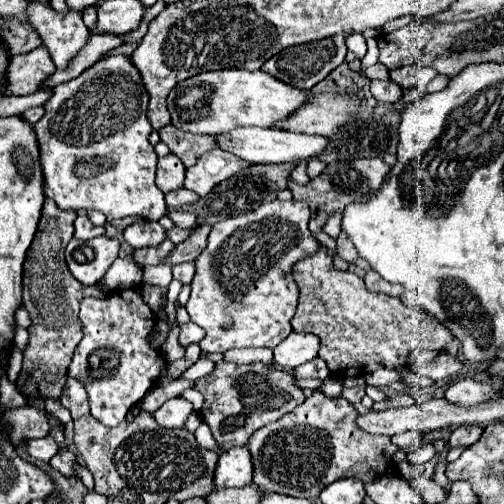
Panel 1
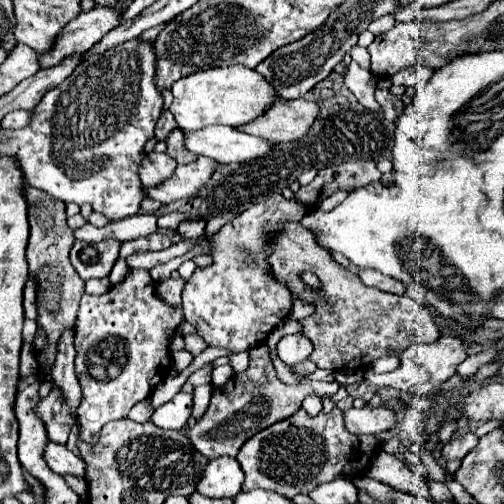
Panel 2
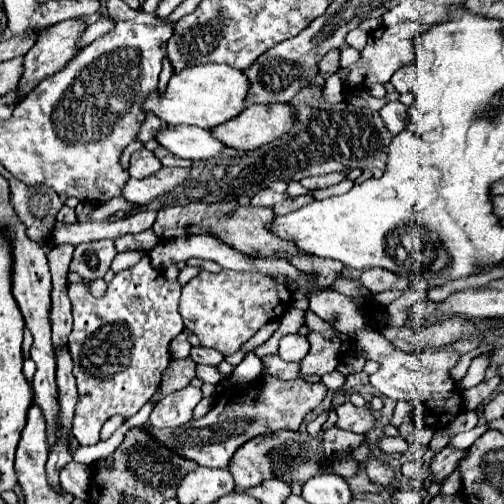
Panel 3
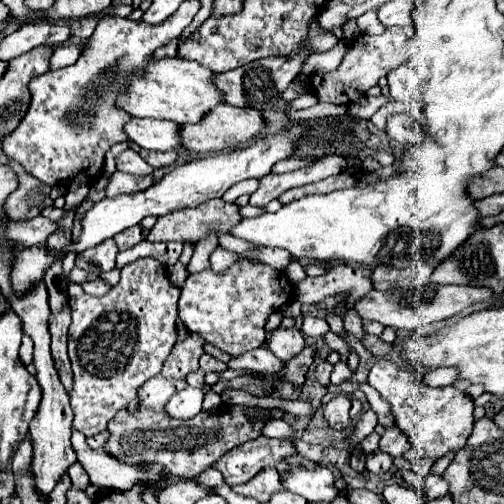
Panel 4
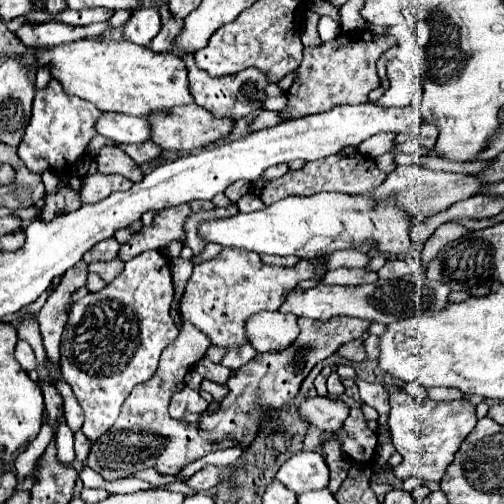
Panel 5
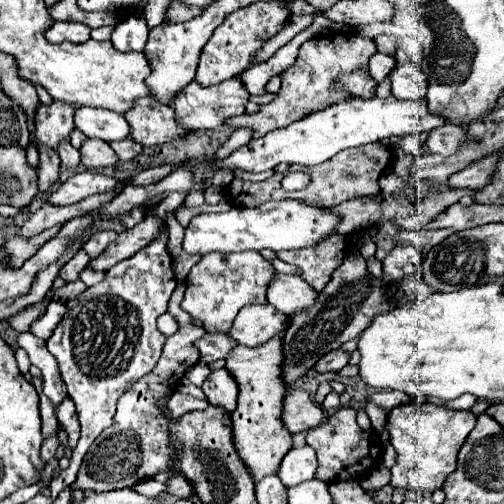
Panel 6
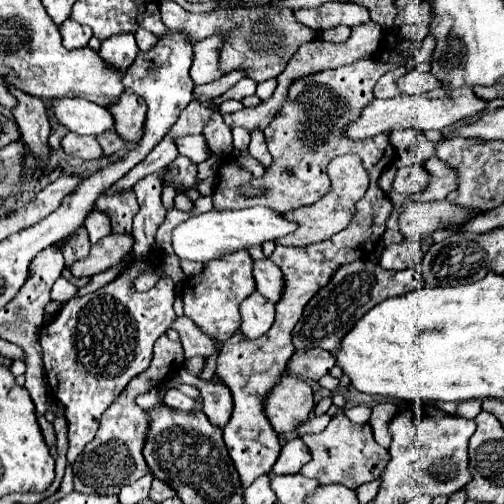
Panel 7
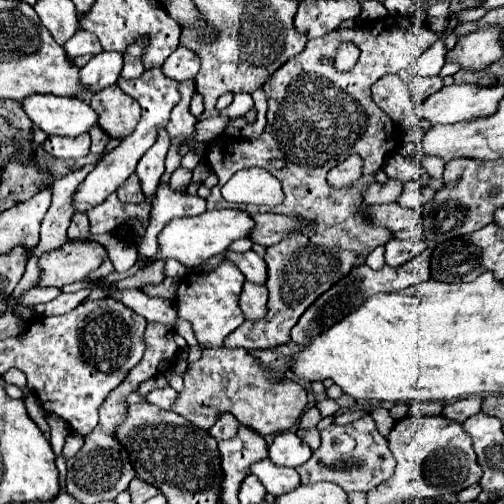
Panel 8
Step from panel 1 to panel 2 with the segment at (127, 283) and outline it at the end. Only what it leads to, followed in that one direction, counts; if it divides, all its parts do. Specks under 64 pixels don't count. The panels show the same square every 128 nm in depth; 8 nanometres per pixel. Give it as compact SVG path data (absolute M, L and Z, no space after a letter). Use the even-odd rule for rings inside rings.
M118 258L116 264L114 264L114 268L112 268L112 272L110 272L110 282L112 284L122 282L122 278L126 278L128 272L130 272L130 266L124 262L124 258Z

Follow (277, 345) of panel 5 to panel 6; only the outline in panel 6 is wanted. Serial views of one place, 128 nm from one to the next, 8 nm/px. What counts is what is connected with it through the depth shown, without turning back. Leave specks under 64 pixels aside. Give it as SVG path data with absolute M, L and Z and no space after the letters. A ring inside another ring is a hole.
M254 304L244 306L232 324L232 332L228 332L238 344L256 348L274 336L278 336L286 328L286 316L276 312L270 304Z

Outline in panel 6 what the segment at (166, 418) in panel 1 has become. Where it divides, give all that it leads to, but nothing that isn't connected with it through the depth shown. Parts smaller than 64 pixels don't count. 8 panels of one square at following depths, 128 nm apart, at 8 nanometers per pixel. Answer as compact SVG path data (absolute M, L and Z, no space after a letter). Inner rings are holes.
M174 392L168 400L168 410L170 410L170 418L180 418L188 412L194 412L194 410L204 410L208 406L208 402L204 400L198 400L194 396L188 396L188 394L182 394L182 392Z

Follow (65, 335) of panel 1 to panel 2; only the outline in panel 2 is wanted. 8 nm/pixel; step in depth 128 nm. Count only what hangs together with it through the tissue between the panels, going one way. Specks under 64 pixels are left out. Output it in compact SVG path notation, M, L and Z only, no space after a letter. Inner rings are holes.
M28 188L28 220L30 220L30 242L26 248L26 260L30 268L30 276L36 284L36 296L38 296L38 330L44 330L48 344L40 350L40 356L44 356L44 364L52 366L58 354L58 342L64 330L74 330L76 326L76 312L80 298L84 294L84 280L78 276L78 272L72 268L68 252L74 244L74 234L66 222L66 208L58 200L52 200L46 192L40 192L38 188Z

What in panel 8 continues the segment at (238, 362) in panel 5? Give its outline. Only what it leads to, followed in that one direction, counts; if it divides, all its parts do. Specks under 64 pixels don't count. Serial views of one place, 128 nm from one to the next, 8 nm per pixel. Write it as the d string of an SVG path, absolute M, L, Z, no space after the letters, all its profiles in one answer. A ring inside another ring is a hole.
M112 290L108 296L116 296L118 300L124 300L124 304L130 304L134 312L140 312L148 322L160 322L164 326L174 328L178 312L170 300L164 298L150 298L142 290Z

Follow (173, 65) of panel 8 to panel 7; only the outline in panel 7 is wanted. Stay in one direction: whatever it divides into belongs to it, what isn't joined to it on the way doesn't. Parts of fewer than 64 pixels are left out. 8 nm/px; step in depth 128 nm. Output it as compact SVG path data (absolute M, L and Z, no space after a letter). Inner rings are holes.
M216 32L198 44L194 44L194 62L192 62L192 80L202 86L214 80L220 80L224 72L220 70L220 48L224 44L226 34Z

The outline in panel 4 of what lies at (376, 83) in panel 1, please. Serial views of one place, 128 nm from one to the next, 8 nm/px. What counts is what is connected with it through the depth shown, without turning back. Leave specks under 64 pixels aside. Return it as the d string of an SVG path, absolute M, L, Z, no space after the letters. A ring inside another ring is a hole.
M392 114L388 116L388 126L386 132L392 140L400 144L418 144L424 140L424 130L408 116L408 114Z

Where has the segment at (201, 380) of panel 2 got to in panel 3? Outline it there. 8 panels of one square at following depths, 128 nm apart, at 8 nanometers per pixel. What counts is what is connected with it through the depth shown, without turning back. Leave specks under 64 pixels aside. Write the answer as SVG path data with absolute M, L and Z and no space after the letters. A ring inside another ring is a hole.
M197 365L196 376L203 381L203 383L210 383L216 385L224 376L220 374L216 366Z

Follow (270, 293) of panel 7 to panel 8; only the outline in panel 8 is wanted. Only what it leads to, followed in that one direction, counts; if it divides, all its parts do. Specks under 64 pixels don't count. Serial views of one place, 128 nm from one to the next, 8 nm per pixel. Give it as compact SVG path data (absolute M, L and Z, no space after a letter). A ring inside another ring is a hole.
M228 252L228 260L236 262L236 266L240 268L240 272L246 276L248 282L252 284L266 284L268 280L268 268L262 256L258 256L256 252L244 252L244 254L236 254L236 252Z

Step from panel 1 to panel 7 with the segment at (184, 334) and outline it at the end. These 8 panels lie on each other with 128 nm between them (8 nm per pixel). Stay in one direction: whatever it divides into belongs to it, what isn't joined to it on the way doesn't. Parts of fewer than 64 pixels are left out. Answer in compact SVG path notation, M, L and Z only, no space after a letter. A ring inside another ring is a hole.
M183 368L163 387L170 389L177 383L191 384L191 382L200 390L202 412L208 416L208 420L212 420L212 424L224 426L230 420L230 414L232 414L232 408L234 408L230 388L224 382L220 382L220 380L201 380L189 374Z

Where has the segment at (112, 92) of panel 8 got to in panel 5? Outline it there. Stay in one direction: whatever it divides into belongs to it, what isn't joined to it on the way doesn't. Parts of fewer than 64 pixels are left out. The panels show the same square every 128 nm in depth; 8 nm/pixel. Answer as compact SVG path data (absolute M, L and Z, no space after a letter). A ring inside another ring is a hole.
M192 104L188 108L176 108L176 116L160 116L160 120L150 120L150 124L152 124L152 142L160 144L160 148L176 150L176 152L190 152L190 150L210 146L218 142L220 138L226 138L232 132L236 120L228 116L218 118L210 110Z

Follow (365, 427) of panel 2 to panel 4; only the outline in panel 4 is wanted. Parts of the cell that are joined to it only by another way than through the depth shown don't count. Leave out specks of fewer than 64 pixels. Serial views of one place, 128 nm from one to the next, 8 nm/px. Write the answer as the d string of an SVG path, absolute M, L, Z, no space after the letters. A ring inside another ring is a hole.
M340 394L334 400L330 400L324 406L324 418L328 420L330 428L334 428L334 430L350 428L354 424L354 420L350 416L350 398L344 396L344 394Z

